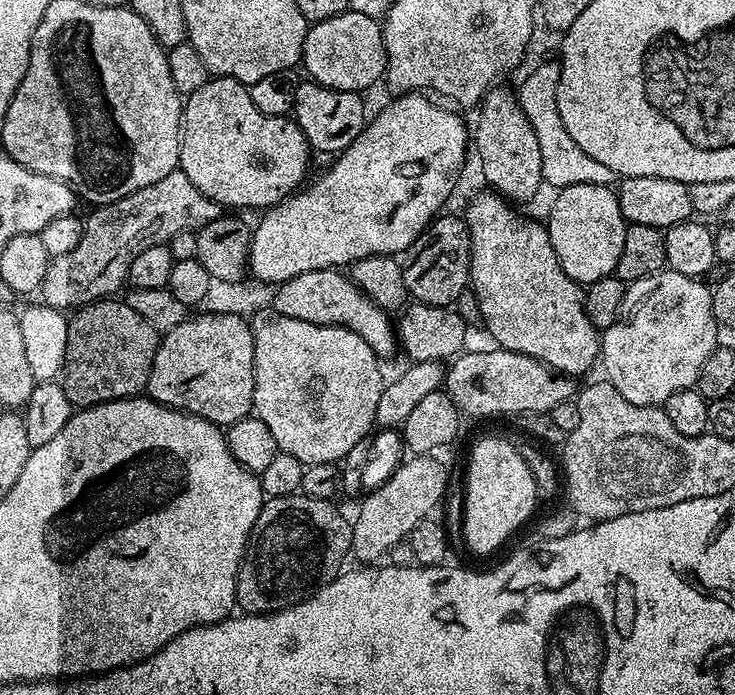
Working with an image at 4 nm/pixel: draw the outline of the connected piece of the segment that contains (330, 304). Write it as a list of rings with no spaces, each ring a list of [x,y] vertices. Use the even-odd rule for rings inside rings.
[[[336,268],[310,270],[310,274],[298,274],[275,289],[271,307],[278,314],[298,318],[302,322],[315,324],[338,324],[341,328],[354,330],[376,351],[377,357],[385,358],[398,348],[398,332],[388,321],[389,313],[380,308],[343,271]]]

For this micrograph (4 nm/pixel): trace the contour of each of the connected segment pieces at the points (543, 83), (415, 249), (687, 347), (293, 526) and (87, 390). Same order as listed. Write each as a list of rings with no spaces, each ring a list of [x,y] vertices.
[[[552,58],[552,60],[544,60],[537,68],[532,68],[528,72],[528,77],[521,82],[518,87],[518,99],[522,110],[526,114],[526,118],[530,118],[530,126],[534,126],[534,135],[538,138],[538,151],[542,153],[542,174],[544,175],[544,184],[550,186],[553,184],[553,189],[559,190],[566,186],[578,186],[579,184],[606,184],[611,185],[614,180],[614,173],[610,170],[610,166],[602,166],[602,162],[594,162],[594,158],[590,158],[590,154],[586,154],[586,150],[582,150],[582,146],[578,146],[578,142],[574,142],[574,138],[570,138],[570,134],[566,130],[566,126],[562,126],[562,114],[558,114],[558,82],[560,81],[560,61]]]
[[[441,214],[428,225],[413,244],[408,247],[403,261],[404,281],[408,295],[417,304],[429,304],[439,308],[455,305],[458,294],[466,291],[472,275],[472,247],[468,225],[456,216]]]
[[[671,270],[655,272],[646,278],[638,278],[631,281],[625,287],[624,301],[622,302],[622,310],[617,320],[613,322],[609,328],[603,329],[600,338],[600,355],[599,359],[604,360],[604,372],[607,383],[616,387],[618,394],[622,394],[622,398],[626,398],[626,402],[634,402],[638,406],[662,406],[666,402],[666,398],[670,398],[670,394],[678,394],[678,390],[686,390],[695,385],[696,379],[699,378],[699,370],[702,369],[702,364],[706,362],[712,351],[718,347],[716,341],[716,332],[718,333],[718,325],[714,318],[714,310],[712,309],[712,288],[709,285],[704,285],[703,279],[695,276],[687,276],[686,274],[678,274]]]
[[[297,494],[294,496],[273,496],[265,499],[262,510],[252,527],[252,533],[248,535],[248,544],[244,548],[244,557],[240,560],[240,569],[236,575],[236,603],[239,611],[244,614],[259,614],[261,612],[281,612],[300,600],[306,600],[313,596],[319,588],[326,586],[345,567],[344,559],[349,559],[352,551],[352,525],[349,517],[344,517],[335,508],[332,500],[316,500],[312,496]]]
[[[120,298],[95,300],[69,319],[64,371],[58,382],[77,409],[138,396],[148,387],[161,337],[142,314],[135,312],[123,299],[116,299]]]

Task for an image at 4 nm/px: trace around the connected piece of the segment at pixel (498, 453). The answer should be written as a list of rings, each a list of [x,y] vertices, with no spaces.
[[[484,436],[472,448],[468,456],[468,485],[464,488],[464,540],[472,552],[488,556],[495,548],[500,548],[528,519],[538,505],[534,474],[522,458],[519,447],[508,440],[496,436]]]

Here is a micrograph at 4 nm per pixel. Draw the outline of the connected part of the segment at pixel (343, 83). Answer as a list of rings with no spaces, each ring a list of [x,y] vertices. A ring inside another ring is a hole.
[[[349,10],[334,18],[317,20],[309,27],[302,57],[302,68],[308,71],[309,81],[334,90],[364,94],[367,88],[383,81],[387,66],[384,30],[377,17]]]

